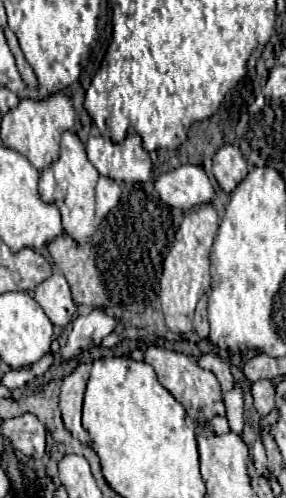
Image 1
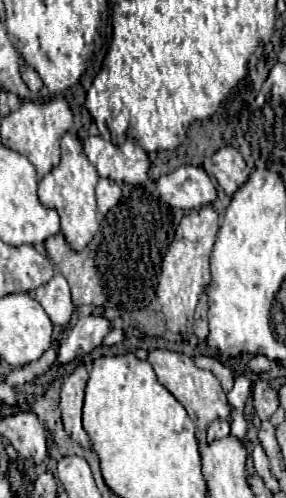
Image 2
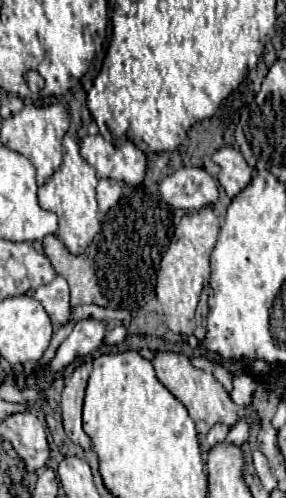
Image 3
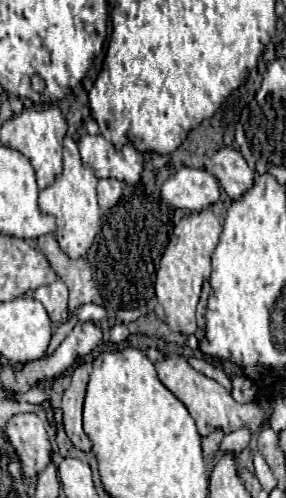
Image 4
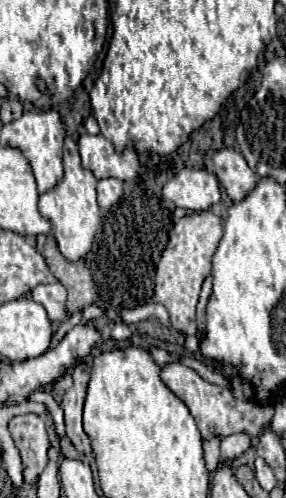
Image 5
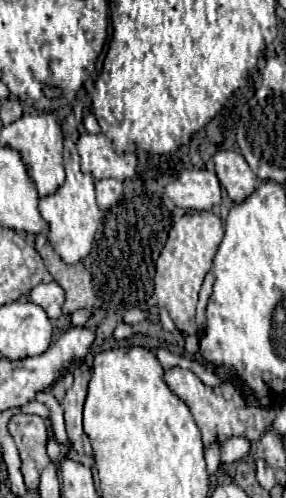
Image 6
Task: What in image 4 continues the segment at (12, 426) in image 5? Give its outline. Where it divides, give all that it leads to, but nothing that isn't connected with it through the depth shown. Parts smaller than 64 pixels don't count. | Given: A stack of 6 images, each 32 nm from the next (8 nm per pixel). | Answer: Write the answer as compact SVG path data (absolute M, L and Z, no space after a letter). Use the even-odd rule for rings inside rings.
M16 414L4 426L6 438L22 460L24 476L36 476L50 464L46 424L38 414Z

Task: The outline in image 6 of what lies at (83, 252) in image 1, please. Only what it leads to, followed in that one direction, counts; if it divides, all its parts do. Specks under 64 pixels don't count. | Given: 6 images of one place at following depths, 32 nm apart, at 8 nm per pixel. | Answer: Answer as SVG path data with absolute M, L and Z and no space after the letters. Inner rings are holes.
M46 234L36 236L36 250L44 258L48 272L54 280L66 290L66 304L64 314L72 314L78 308L92 308L96 306L96 294L92 286L92 274L84 268L84 264L66 264L54 252Z

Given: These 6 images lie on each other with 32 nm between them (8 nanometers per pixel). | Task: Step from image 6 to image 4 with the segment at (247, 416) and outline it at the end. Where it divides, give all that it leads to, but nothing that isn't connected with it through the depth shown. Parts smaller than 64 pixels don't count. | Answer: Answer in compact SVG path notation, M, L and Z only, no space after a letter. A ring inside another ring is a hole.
M164 356L162 362L156 362L160 382L188 408L190 416L196 420L196 428L202 436L208 436L216 426L224 428L224 432L232 432L240 426L248 426L252 432L262 426L266 420L266 410L260 410L254 402L238 404L230 396L230 392L220 386L216 380L204 376L202 372L194 370L184 356Z

